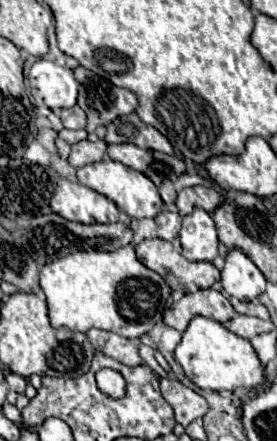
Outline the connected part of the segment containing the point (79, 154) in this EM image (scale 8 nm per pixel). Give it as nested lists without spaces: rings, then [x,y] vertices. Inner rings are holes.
[[[81,140],[81,142],[77,142],[77,144],[71,146],[71,154],[69,154],[67,160],[69,160],[71,166],[81,168],[85,164],[105,160],[105,152],[107,152],[107,144],[103,140],[97,140],[97,142]]]

